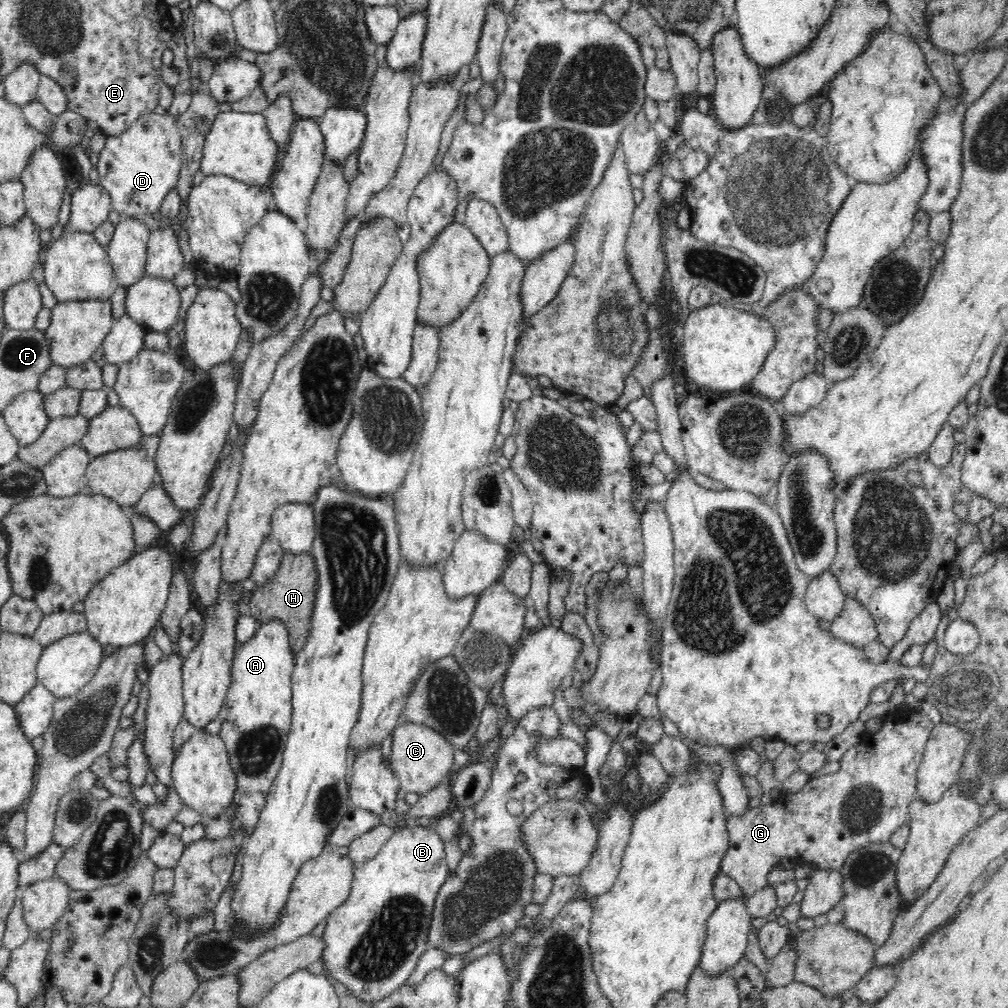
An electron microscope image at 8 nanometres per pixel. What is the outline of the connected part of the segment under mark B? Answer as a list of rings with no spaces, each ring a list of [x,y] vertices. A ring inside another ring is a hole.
[[[412,824],[410,827],[396,829],[374,858],[354,864],[351,896],[325,919],[326,927],[322,935],[324,954],[320,958],[325,962],[324,976],[334,984],[342,984],[358,999],[369,1003],[386,998],[403,986],[420,957],[430,948],[427,938],[433,906],[449,874],[445,842],[433,828]]]

